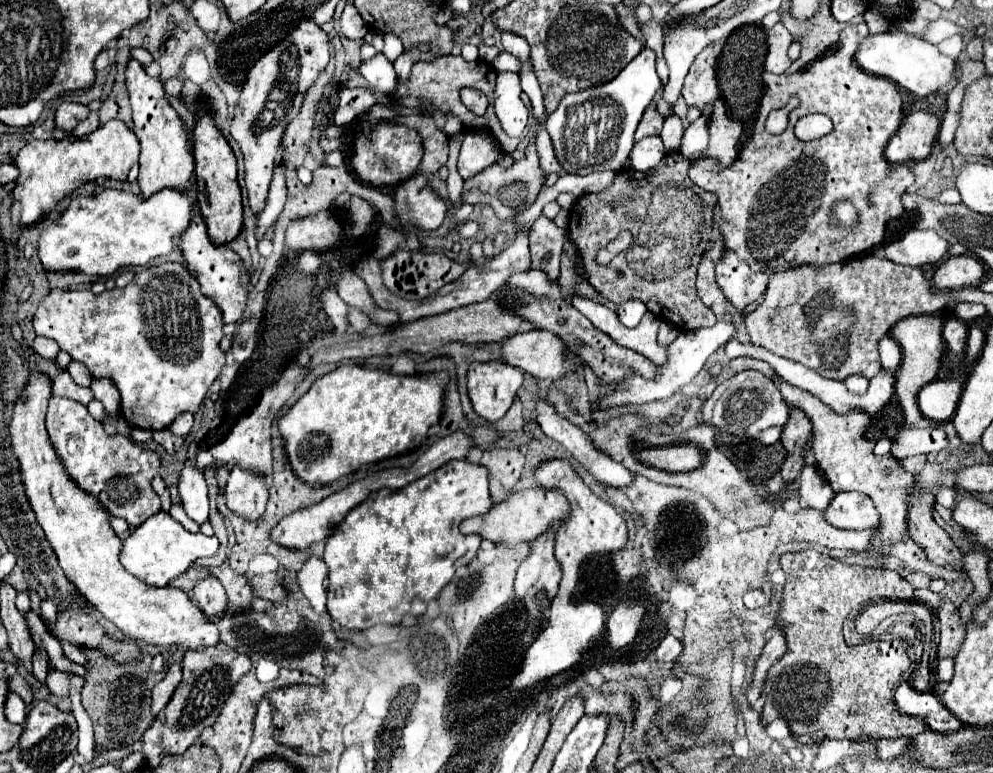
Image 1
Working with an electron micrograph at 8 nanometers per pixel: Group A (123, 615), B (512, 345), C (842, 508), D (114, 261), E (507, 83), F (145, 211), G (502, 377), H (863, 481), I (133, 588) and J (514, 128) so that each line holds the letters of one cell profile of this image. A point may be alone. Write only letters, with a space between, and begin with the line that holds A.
A I
B
C
D F
E J
G
H

